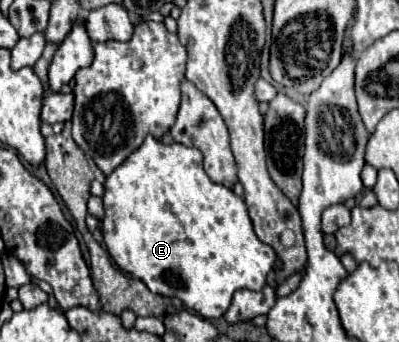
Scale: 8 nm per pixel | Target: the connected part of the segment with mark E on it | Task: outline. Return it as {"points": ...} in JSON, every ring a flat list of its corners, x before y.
{"points":[[147,136,141,148,133,150,127,160,105,178,103,204,103,238,117,266,133,278,143,280,151,292,169,298,177,296,203,318,223,316,233,300,233,292,239,288,261,290,277,260,273,248,263,244,253,232,243,198,231,188,209,180,203,170,203,156,197,148,177,142,163,144]]}

